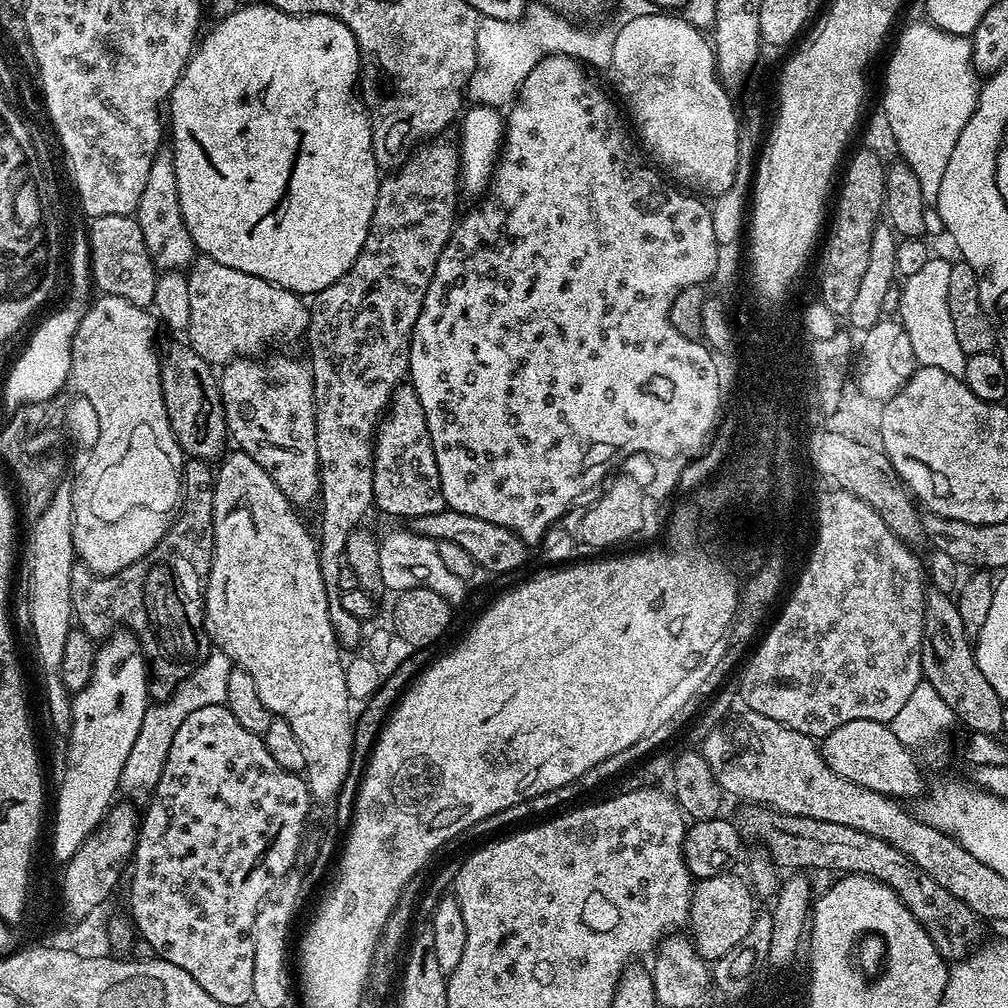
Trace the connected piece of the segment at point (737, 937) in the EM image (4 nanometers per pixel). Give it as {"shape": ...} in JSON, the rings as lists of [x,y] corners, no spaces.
{"shape":[[[727,870],[717,876],[701,879],[692,892],[692,909],[688,911],[692,928],[690,939],[696,946],[697,955],[705,962],[715,962],[737,948],[758,915],[757,901],[749,881],[743,875],[731,874]]]}

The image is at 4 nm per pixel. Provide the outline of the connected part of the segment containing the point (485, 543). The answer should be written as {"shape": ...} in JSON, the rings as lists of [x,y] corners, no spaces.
{"shape":[[[445,507],[443,512],[438,514],[422,514],[413,516],[410,520],[411,531],[417,532],[419,536],[425,536],[434,541],[455,542],[462,546],[476,563],[477,569],[493,574],[503,574],[516,569],[523,569],[528,560],[529,545],[524,539],[506,526],[498,526],[494,522],[482,522],[482,518],[470,518],[470,514],[458,514],[453,508]]]}

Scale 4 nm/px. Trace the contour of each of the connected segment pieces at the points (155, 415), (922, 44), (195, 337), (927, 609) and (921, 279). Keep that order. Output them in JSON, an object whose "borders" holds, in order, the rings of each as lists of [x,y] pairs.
{"borders":[[[[111,296],[100,307],[97,302],[92,302],[100,310],[93,310],[86,314],[81,324],[78,326],[77,333],[72,339],[72,369],[69,372],[67,387],[73,388],[77,397],[84,396],[90,400],[94,411],[98,416],[98,426],[100,433],[97,441],[92,447],[87,449],[86,454],[76,464],[76,469],[72,472],[70,483],[72,486],[72,501],[74,502],[74,510],[72,511],[72,533],[74,534],[74,546],[79,563],[88,567],[91,572],[95,572],[97,576],[112,576],[115,572],[121,572],[126,566],[130,566],[134,562],[138,562],[147,552],[154,550],[154,546],[158,546],[158,542],[166,533],[173,520],[178,515],[178,509],[182,503],[182,481],[184,478],[184,461],[186,459],[184,451],[180,449],[180,443],[176,440],[174,430],[170,426],[170,418],[166,414],[166,406],[164,405],[164,395],[162,394],[162,382],[160,381],[160,358],[161,353],[156,352],[156,348],[152,343],[156,340],[156,324],[158,328],[158,320],[148,308],[139,308],[134,306],[134,302],[126,302],[126,298],[118,298]]],[[[921,22],[910,25],[897,38],[896,49],[888,60],[888,73],[884,76],[882,109],[894,130],[899,157],[914,170],[914,178],[918,178],[918,186],[922,186],[925,194],[942,190],[946,162],[950,162],[954,142],[958,142],[958,134],[966,130],[966,122],[970,122],[979,97],[980,84],[978,73],[972,67],[969,37],[955,36]]],[[[203,254],[193,259],[186,272],[190,286],[190,326],[186,333],[192,349],[208,364],[223,366],[232,360],[256,358],[267,344],[288,344],[295,336],[303,337],[310,319],[310,308],[296,293],[279,288],[254,274],[222,266]]],[[[932,592],[932,596],[924,596],[924,625],[922,626],[922,646],[920,647],[920,671],[923,679],[938,690],[939,697],[952,711],[953,717],[960,720],[977,737],[999,737],[1003,733],[1003,710],[1005,701],[995,693],[993,686],[986,682],[985,675],[978,668],[975,660],[975,650],[970,635],[963,628],[962,617],[959,614],[957,601],[951,595],[942,592]]],[[[929,258],[918,271],[918,274],[913,274],[903,281],[904,289],[900,292],[898,320],[903,324],[906,334],[910,336],[910,346],[917,365],[934,370],[946,370],[946,374],[963,377],[968,357],[964,355],[962,346],[958,346],[958,337],[954,334],[954,322],[950,318],[950,302],[948,301],[952,265],[951,259],[936,260],[936,258]]]]}

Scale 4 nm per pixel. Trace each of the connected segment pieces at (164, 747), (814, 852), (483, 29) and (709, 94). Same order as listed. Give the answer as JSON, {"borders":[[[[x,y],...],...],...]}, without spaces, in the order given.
{"borders":[[[[219,650],[209,651],[208,657],[179,684],[175,685],[169,700],[161,704],[149,703],[146,714],[142,718],[142,727],[138,730],[138,738],[134,738],[134,747],[126,758],[126,766],[122,766],[120,775],[121,793],[125,792],[132,802],[145,799],[158,786],[158,778],[162,778],[162,770],[166,766],[166,754],[170,754],[170,742],[174,742],[174,734],[178,734],[178,726],[194,714],[194,710],[202,710],[202,706],[226,705],[226,690],[230,683],[233,663],[228,655]]],[[[759,806],[745,807],[744,824],[742,828],[747,831],[756,840],[761,840],[765,844],[767,855],[771,856],[772,863],[781,869],[794,868],[790,870],[806,870],[802,868],[829,868],[835,874],[855,874],[858,876],[872,876],[880,880],[886,886],[898,894],[898,898],[914,914],[914,918],[930,934],[930,942],[940,951],[941,956],[949,962],[957,960],[967,960],[973,951],[981,947],[985,939],[984,927],[985,921],[966,902],[954,898],[950,890],[946,890],[926,870],[922,870],[906,854],[902,854],[894,846],[890,846],[886,841],[880,838],[874,838],[862,830],[854,830],[850,826],[838,826],[838,822],[822,822],[818,818],[802,818],[801,816],[787,816],[784,812],[776,812],[772,808],[761,808]]],[[[543,2],[529,3],[523,17],[518,20],[483,17],[478,26],[476,65],[474,74],[470,74],[467,99],[473,105],[489,108],[511,105],[526,74],[530,74],[546,54],[575,56],[585,65],[592,66],[596,60],[596,36],[584,28],[587,27],[577,26],[569,17],[561,16]]],[[[652,10],[625,21],[612,40],[612,80],[616,83],[615,95],[619,103],[626,112],[628,107],[631,123],[640,127],[639,139],[642,144],[644,139],[647,155],[677,185],[708,198],[720,196],[734,182],[742,124],[732,109],[729,89],[724,87],[716,71],[716,53],[709,37],[707,40],[704,37],[707,35],[683,15],[669,14],[664,10]]]]}

